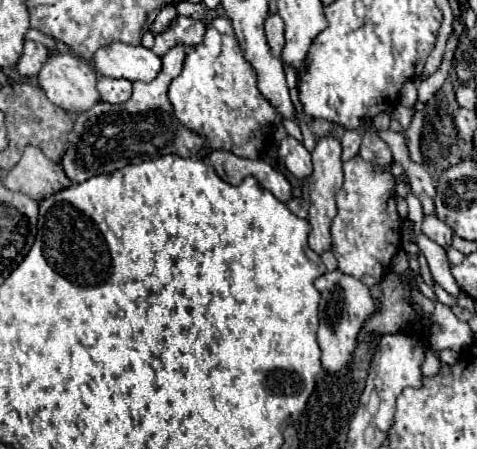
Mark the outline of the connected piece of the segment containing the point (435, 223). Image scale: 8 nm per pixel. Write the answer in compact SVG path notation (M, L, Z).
M425 215L423 225L421 225L421 231L423 231L427 237L431 237L435 243L439 243L441 247L451 245L453 231L451 231L449 225L445 225L445 221L441 221L437 215Z

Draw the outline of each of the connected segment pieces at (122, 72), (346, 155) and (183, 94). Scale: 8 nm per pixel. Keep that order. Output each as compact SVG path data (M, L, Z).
M111 43L93 55L93 67L99 75L129 81L153 81L161 71L161 57L141 45Z
M345 131L345 135L341 137L341 145L343 145L343 161L349 161L359 153L361 135L357 131Z
M215 17L207 25L201 45L189 49L181 75L169 87L169 103L189 131L207 139L209 149L223 149L247 159L261 159L269 143L269 123L279 117L277 109L259 93L257 73L245 61L227 17Z

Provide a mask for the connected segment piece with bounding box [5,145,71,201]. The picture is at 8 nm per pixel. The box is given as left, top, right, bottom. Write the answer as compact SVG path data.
M29 145L23 151L21 161L7 173L5 187L41 201L65 187L71 187L71 181L59 163L47 159L41 149Z

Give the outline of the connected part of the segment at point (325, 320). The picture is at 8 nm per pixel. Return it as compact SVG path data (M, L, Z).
M339 269L325 273L315 279L315 289L321 293L319 301L319 331L317 341L321 347L321 363L327 373L345 373L345 365L351 361L355 339L363 323L373 315L375 301L371 297L371 291L367 285L357 281L355 277L349 277L341 273Z

